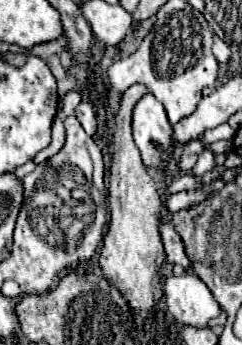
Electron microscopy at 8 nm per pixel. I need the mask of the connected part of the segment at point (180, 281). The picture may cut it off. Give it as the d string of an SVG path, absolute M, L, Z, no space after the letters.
M195 272L181 276L171 274L165 280L165 302L175 320L187 326L205 328L211 318L221 314L213 294Z

